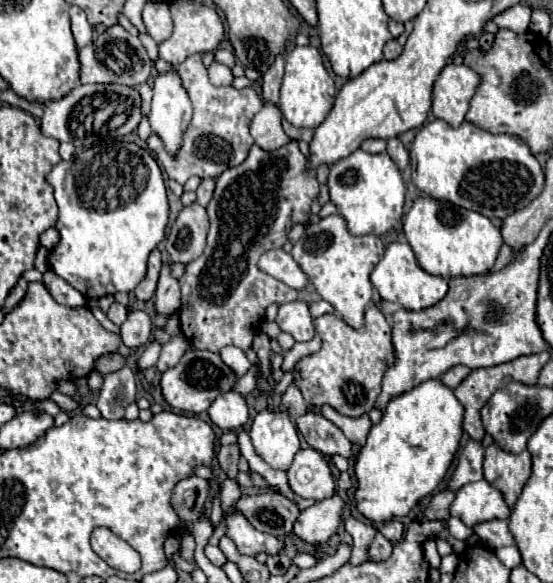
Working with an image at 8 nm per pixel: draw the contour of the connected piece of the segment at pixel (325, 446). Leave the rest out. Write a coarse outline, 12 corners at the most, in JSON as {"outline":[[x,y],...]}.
{"outline":[[322,414],[298,416],[296,428],[326,456],[352,456],[352,442]]}

